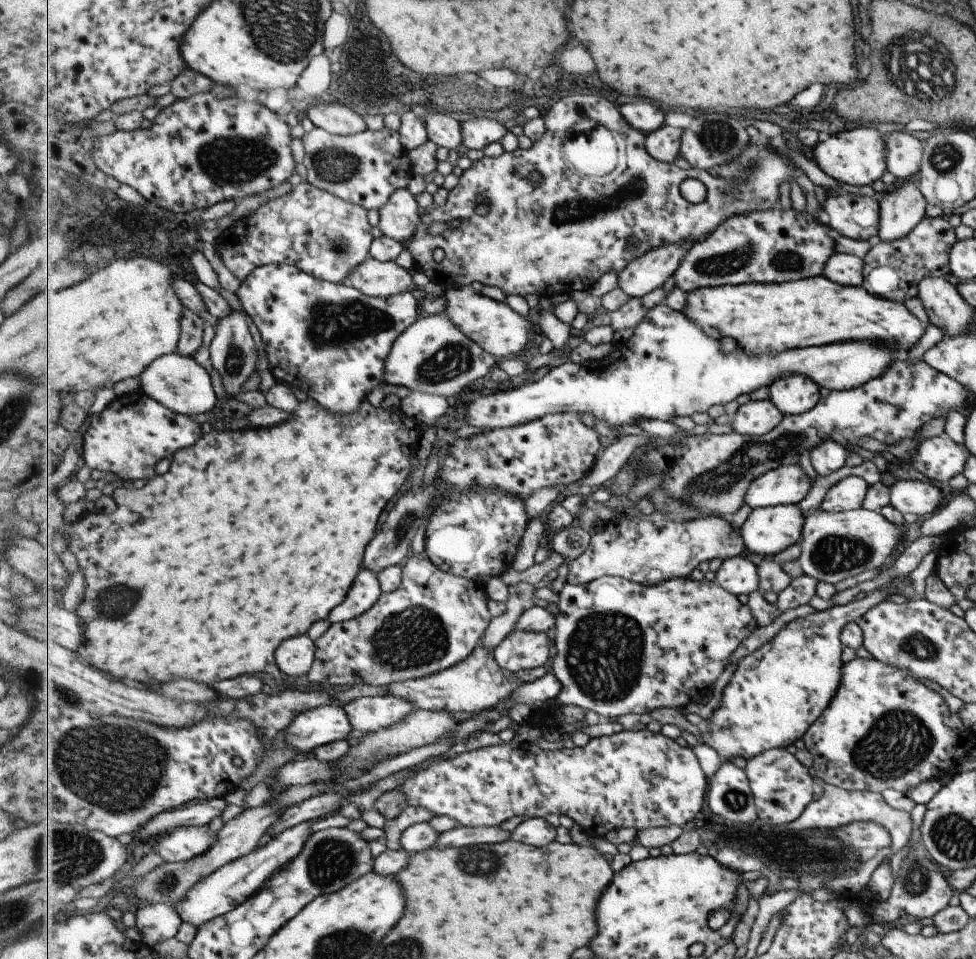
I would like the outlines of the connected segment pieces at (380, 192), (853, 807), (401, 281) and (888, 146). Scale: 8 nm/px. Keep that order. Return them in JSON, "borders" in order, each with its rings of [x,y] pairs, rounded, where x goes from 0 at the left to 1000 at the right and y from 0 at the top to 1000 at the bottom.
{"borders":[[[[393,131],[387,137],[376,135],[368,140],[353,142],[322,132],[311,139],[308,145],[313,154],[310,171],[316,178],[315,189],[376,219],[384,217],[389,220],[409,196],[419,196],[425,182],[420,157],[411,148],[408,136]]],[[[841,816],[841,820],[843,828],[839,830],[839,833],[828,838],[825,847],[823,847],[823,851],[819,855],[805,859],[806,864],[813,863],[817,867],[831,864],[853,865],[853,863],[868,861],[870,857],[892,856],[902,859],[907,865],[910,865],[913,874],[913,879],[911,880],[913,888],[919,888],[931,877],[934,867],[931,847],[917,845],[909,840],[902,828],[893,827],[892,825],[868,826],[847,816]]],[[[380,266],[358,286],[355,294],[383,310],[426,306],[428,302],[425,288],[407,275],[407,272],[389,272]]],[[[915,137],[907,140],[907,175],[919,188],[931,188],[940,181],[945,164],[945,150],[927,138]]]]}

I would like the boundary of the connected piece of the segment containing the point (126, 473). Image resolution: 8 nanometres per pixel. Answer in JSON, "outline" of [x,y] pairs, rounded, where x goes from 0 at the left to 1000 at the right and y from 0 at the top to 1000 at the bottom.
{"outline":[[[141,405],[132,411],[119,414],[105,431],[93,435],[87,448],[80,459],[77,479],[82,491],[102,490],[105,493],[114,492],[125,502],[149,501],[161,496],[161,484],[171,478],[175,480],[181,471],[202,463],[209,454],[206,442],[200,440],[197,433],[190,434],[173,428],[168,421],[157,417],[153,411]]]}

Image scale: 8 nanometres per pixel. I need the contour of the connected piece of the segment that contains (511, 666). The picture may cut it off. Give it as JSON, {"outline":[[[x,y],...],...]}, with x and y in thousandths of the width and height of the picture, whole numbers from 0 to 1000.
{"outline":[[[527,657],[505,677],[505,681],[517,701],[546,699],[560,692],[565,684],[565,674],[570,676],[569,668],[564,667],[559,659]]]}

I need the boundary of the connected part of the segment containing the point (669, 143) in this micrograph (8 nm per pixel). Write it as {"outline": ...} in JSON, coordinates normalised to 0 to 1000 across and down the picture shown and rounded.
{"outline":[[[685,130],[664,139],[661,147],[663,158],[673,167],[689,170],[698,163],[698,145],[701,140],[700,133]]]}

